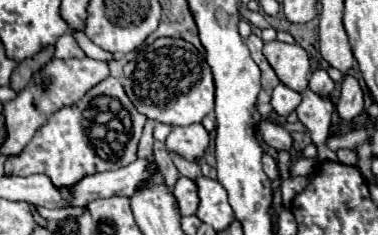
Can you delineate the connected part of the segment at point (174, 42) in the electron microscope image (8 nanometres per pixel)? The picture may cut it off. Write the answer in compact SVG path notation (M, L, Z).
M159 38L125 64L123 88L135 108L147 118L169 126L189 126L213 112L213 76L205 70L205 56L193 44L177 38Z

